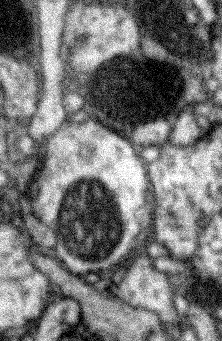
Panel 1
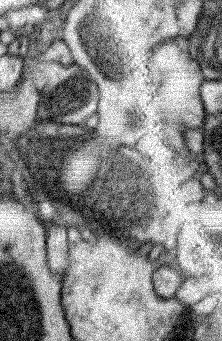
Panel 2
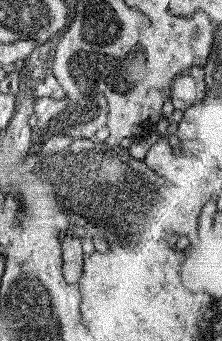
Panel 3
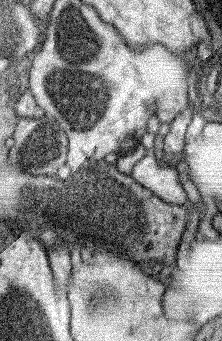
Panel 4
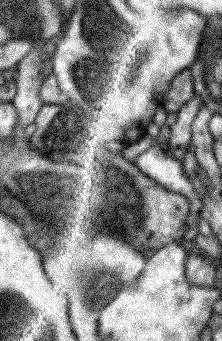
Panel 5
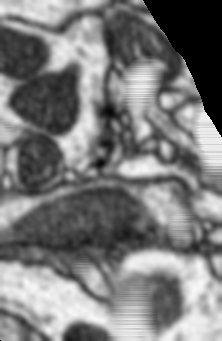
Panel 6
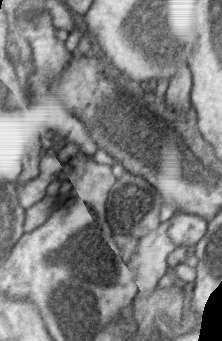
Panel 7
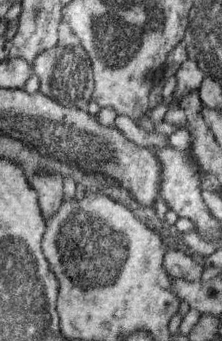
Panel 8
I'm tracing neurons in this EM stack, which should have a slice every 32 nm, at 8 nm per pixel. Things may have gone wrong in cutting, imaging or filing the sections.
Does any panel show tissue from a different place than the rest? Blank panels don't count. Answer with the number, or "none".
1

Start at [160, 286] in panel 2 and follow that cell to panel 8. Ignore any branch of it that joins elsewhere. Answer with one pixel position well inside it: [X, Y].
[177, 263]

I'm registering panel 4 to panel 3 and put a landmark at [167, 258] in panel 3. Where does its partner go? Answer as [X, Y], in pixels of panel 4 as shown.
[148, 290]

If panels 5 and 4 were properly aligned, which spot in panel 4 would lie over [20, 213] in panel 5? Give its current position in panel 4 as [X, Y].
[0, 228]

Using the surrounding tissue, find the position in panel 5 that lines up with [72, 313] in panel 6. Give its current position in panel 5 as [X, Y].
[16, 278]

